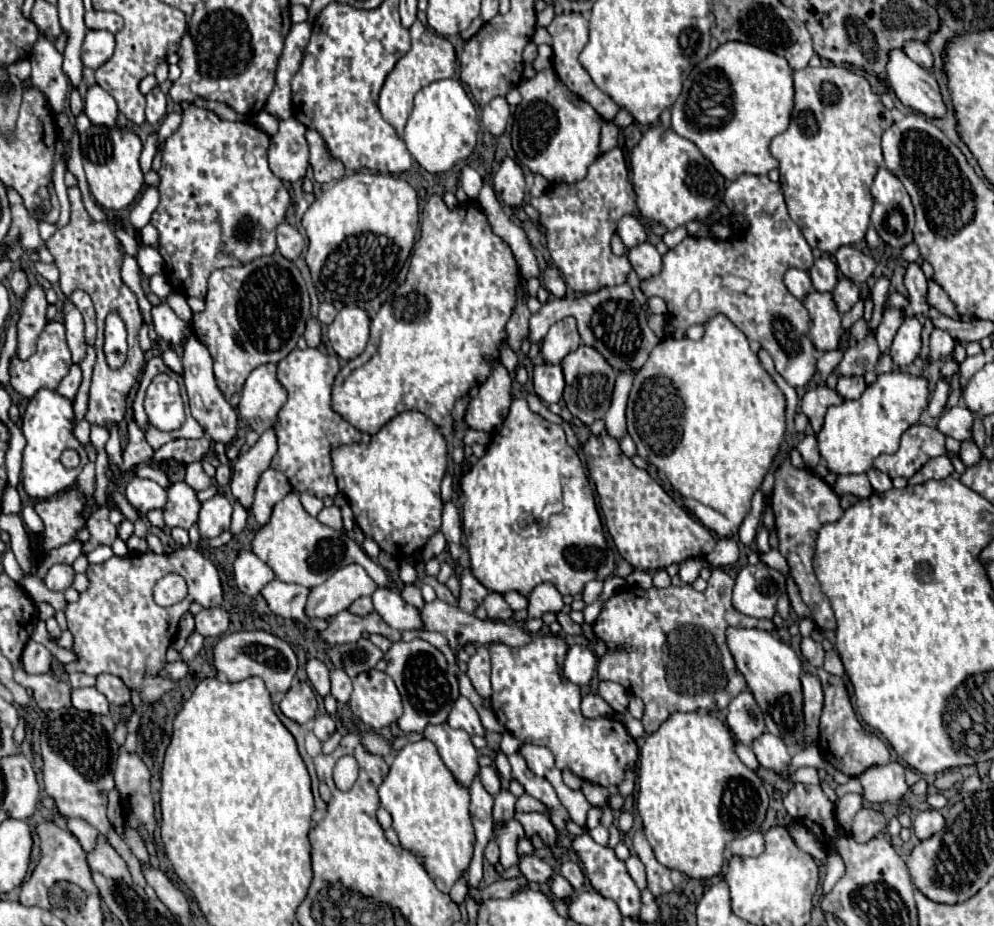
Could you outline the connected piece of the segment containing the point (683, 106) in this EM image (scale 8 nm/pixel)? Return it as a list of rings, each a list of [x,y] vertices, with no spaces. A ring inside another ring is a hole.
[[[730,41],[696,65],[672,107],[672,129],[696,143],[700,153],[728,181],[740,175],[768,175],[778,167],[770,155],[772,137],[786,131],[794,105],[792,71],[784,57]]]

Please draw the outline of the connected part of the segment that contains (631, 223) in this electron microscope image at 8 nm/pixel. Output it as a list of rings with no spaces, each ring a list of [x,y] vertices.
[[[626,215],[626,217],[622,217],[618,221],[618,231],[616,233],[620,235],[622,243],[628,249],[646,241],[646,229],[644,229],[644,225],[636,217],[632,217],[632,215]]]

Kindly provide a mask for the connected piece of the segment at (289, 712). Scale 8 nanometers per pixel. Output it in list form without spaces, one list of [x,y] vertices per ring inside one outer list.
[[[294,683],[284,695],[284,699],[280,701],[280,709],[288,719],[300,725],[308,723],[318,709],[314,689],[308,683]]]

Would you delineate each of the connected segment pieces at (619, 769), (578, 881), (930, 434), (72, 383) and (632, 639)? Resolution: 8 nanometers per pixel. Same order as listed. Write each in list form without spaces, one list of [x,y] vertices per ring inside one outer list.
[[[538,635],[532,639],[530,645],[524,647],[508,647],[502,643],[490,645],[492,655],[492,711],[496,713],[498,721],[522,743],[530,745],[544,745],[556,757],[558,769],[570,769],[578,777],[600,783],[604,787],[618,785],[624,777],[624,771],[632,767],[638,759],[638,747],[634,739],[628,735],[626,727],[618,719],[586,719],[580,710],[582,700],[580,687],[570,681],[562,681],[560,665],[566,657],[566,643],[556,635]]]
[[[564,861],[560,867],[560,875],[568,879],[568,883],[574,887],[576,893],[580,893],[584,889],[584,873],[582,873],[580,865],[576,865],[574,861]]]
[[[912,425],[900,439],[900,449],[894,455],[878,455],[874,467],[890,479],[910,479],[928,459],[946,453],[944,435],[936,427]]]
[[[72,365],[72,367],[70,367],[70,373],[62,379],[62,383],[58,385],[56,391],[58,391],[62,397],[66,397],[66,399],[72,401],[72,399],[76,397],[76,391],[78,391],[80,381],[82,381],[82,371],[80,371],[78,365]]]
[[[712,569],[712,575],[708,579],[708,587],[704,593],[698,593],[692,589],[692,585],[684,585],[684,587],[666,587],[666,589],[658,589],[652,587],[648,591],[640,589],[640,587],[630,587],[622,593],[616,593],[614,597],[610,597],[598,619],[592,625],[592,631],[596,637],[600,637],[608,647],[616,647],[622,645],[626,647],[626,651],[612,651],[608,653],[604,659],[600,659],[598,663],[598,673],[600,677],[608,677],[608,679],[600,679],[600,681],[614,681],[620,683],[624,689],[628,689],[632,695],[640,697],[646,705],[642,723],[646,733],[654,733],[672,713],[690,713],[690,711],[698,711],[698,709],[706,709],[710,713],[716,713],[720,709],[724,709],[732,697],[736,693],[740,693],[742,689],[746,689],[746,683],[740,675],[738,681],[738,671],[734,665],[734,659],[726,647],[726,627],[760,627],[766,631],[774,631],[774,623],[768,619],[752,619],[744,613],[740,613],[738,609],[734,609],[732,605],[732,583],[734,579],[724,573],[722,569]]]

